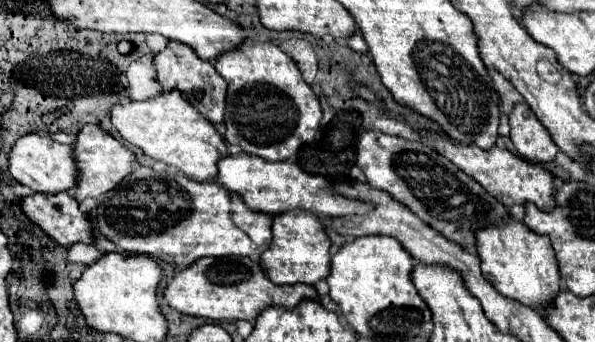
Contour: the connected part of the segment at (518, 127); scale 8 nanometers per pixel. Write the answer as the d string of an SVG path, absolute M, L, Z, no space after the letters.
M524 101L516 103L510 113L510 139L518 153L532 163L554 161L558 153L558 147L552 143L546 127Z

